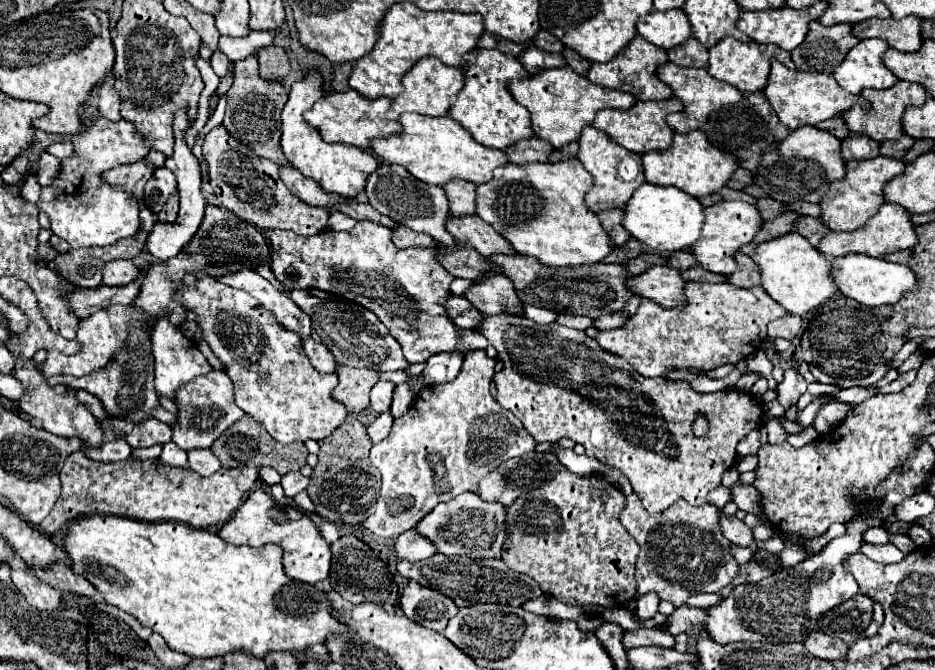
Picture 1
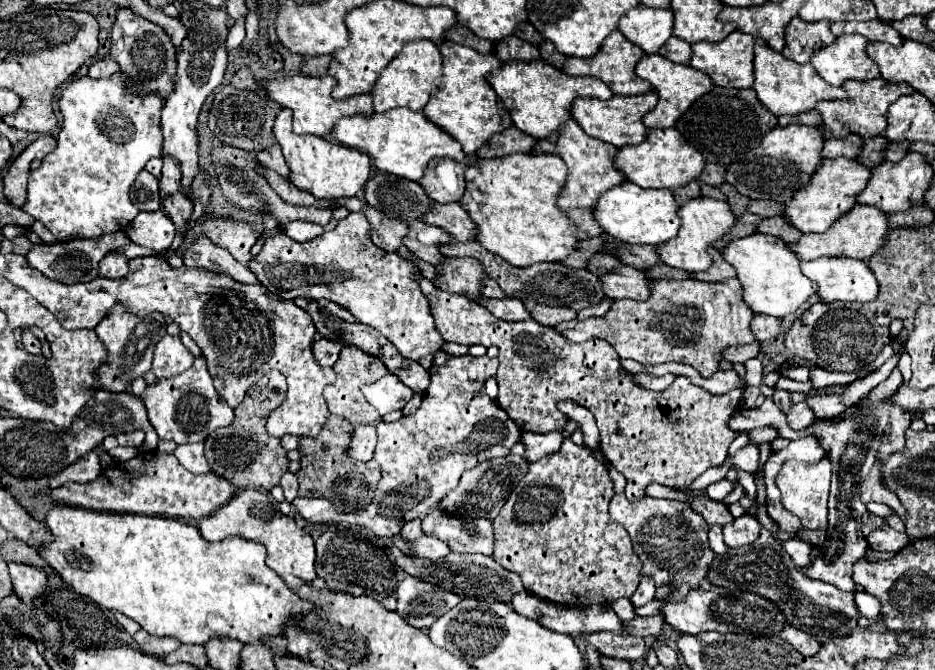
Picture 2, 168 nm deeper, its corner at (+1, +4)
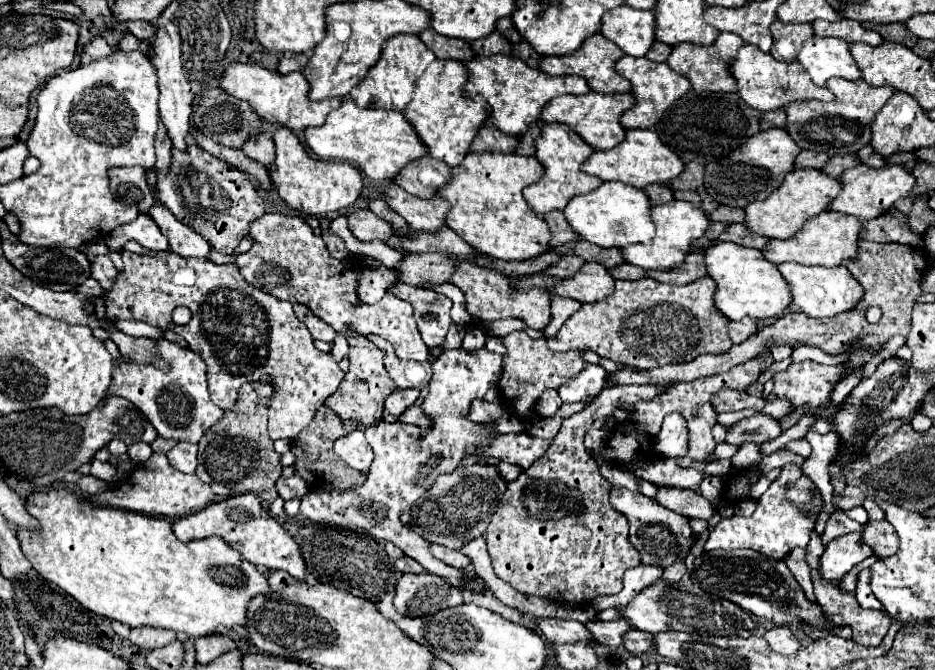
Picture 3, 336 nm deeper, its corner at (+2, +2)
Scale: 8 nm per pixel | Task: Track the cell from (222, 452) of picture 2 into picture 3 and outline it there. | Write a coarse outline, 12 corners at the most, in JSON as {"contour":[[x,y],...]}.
{"contour":[[252,383],[200,442],[196,474],[228,498],[278,496],[269,398]]}

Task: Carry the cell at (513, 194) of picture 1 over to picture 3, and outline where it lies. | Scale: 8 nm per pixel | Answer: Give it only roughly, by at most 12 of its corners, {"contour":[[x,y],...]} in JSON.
{"contour":[[470,152],[440,188],[476,252],[528,260],[548,226],[522,190],[534,156]]}

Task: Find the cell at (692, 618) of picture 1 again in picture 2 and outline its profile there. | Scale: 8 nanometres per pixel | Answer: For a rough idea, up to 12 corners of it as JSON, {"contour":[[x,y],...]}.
{"contour":[[663,614],[625,622],[633,636],[655,638],[665,626]]}

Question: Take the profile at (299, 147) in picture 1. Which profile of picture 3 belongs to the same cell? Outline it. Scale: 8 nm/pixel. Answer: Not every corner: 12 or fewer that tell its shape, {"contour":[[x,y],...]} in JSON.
{"contour":[[280,128],[270,178],[286,206],[326,216],[352,206],[362,174],[324,162]]}

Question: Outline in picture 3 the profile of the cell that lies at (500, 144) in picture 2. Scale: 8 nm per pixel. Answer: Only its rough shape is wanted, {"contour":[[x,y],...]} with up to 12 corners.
{"contour":[[484,124],[470,152],[514,152],[518,140]]}

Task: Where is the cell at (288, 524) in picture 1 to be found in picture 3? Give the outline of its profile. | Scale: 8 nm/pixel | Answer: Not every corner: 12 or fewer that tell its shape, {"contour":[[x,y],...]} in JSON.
{"contour":[[256,494],[174,520],[184,542],[218,536],[256,566],[306,578],[298,542]]}

